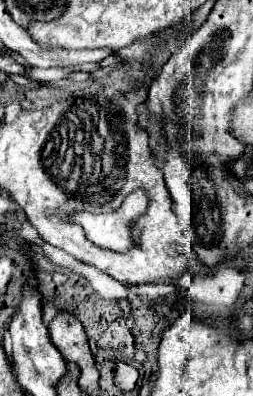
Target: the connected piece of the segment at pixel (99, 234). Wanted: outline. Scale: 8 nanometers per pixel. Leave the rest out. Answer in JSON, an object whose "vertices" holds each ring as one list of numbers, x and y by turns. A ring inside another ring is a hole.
{"vertices":[[134,191,134,195,128,195,122,207,118,207,112,213,104,215,76,213,70,217,70,221,82,225,88,239,92,243,98,243,98,247,112,251,126,251,128,247,134,245,130,225,134,223,136,215,144,213,146,205,148,205,146,195,142,191]]}

